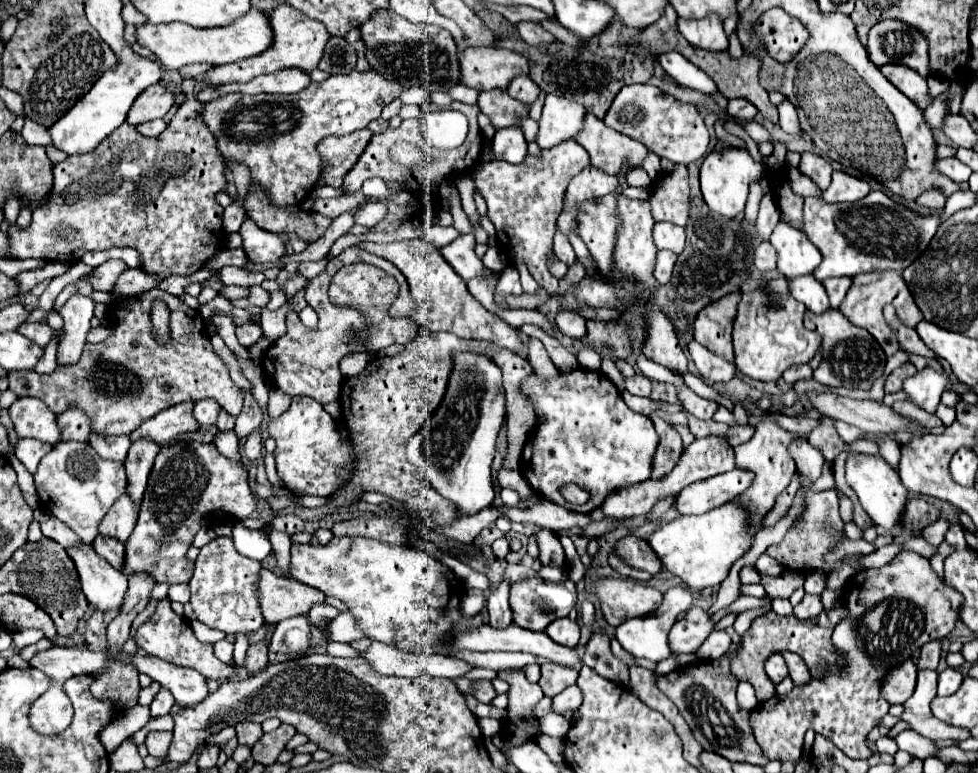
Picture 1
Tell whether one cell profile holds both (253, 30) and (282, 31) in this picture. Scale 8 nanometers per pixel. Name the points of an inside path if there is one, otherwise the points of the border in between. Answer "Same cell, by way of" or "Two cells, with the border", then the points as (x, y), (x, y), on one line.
Two cells, with the border (212, 66), (236, 63), (249, 57), (255, 57), (255, 55), (259, 55), (259, 53), (267, 50), (273, 44), (273, 34), (269, 27), (266, 12)

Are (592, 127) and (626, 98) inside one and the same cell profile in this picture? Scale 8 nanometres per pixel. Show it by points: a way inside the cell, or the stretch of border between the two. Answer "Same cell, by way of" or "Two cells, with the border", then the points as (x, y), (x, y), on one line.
Two cells, with the border (603, 120), (605, 125), (638, 141)

